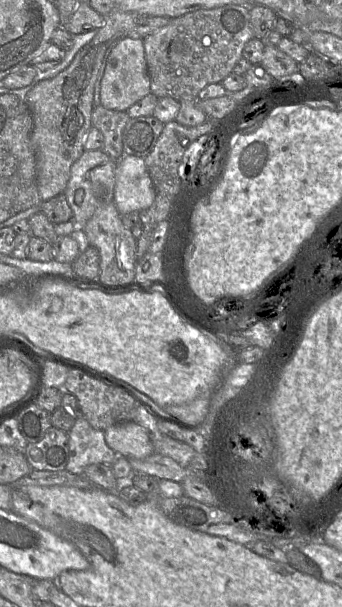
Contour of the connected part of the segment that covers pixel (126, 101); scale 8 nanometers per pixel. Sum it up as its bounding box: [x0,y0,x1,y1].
[101,34,151,111]

